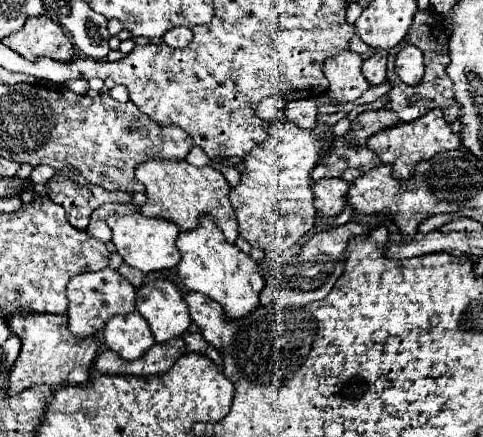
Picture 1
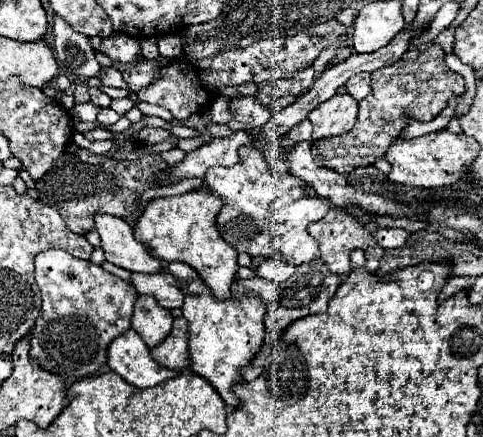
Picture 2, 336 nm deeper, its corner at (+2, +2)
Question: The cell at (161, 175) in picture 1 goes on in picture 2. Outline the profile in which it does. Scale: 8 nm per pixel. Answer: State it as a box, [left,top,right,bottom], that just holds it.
[134,189,238,301]

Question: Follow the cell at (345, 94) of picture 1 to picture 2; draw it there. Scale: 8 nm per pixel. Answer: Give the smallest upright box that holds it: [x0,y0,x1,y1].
[308,93,358,141]

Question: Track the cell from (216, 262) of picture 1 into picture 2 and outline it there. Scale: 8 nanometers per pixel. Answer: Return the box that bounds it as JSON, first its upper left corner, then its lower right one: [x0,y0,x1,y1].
[168,263,266,409]

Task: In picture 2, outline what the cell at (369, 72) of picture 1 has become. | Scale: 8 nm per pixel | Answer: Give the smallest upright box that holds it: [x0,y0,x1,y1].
[344,73,370,101]

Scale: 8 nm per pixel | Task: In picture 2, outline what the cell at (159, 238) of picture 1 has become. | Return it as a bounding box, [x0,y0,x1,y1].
[96,215,160,273]

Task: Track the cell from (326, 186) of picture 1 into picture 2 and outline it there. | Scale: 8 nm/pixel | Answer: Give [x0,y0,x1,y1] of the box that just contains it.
[270,197,330,265]

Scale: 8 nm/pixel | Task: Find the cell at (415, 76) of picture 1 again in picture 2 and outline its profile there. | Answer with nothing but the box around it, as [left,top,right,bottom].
[312,41,466,173]

